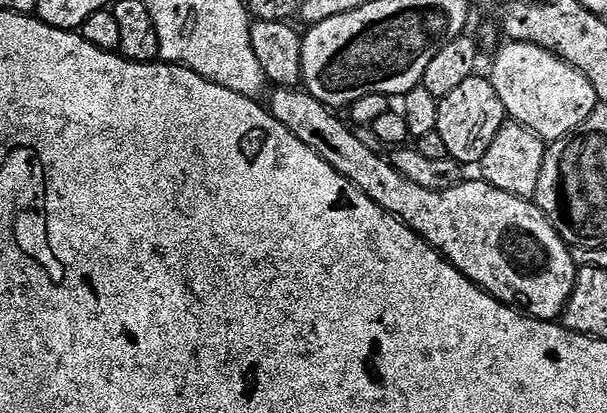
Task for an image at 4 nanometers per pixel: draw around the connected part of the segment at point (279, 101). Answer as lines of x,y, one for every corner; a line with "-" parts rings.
276,87
271,91
272,98
266,101
266,108
278,123
282,123
282,127
286,127
286,131
290,131
302,143
306,143
310,151
326,159
326,163
330,163
330,167
334,167
338,175
354,183
358,191
362,191
374,203
381,205
387,213
399,217
422,240
437,249
440,256
452,264
463,277
470,279
479,289
489,293
503,305
519,306
527,316
535,317
537,321
555,322
563,318
564,309
576,287
578,266
573,250
560,238
558,231
554,231
550,219
535,203
510,195
506,191
498,191
498,187
487,185
482,179
461,180
459,185
441,193
426,191
402,176
392,166
391,160
370,151
370,147
366,147
366,143
358,139
356,129
345,118
344,122
329,106
314,99
314,95
310,95
300,87
294,89

